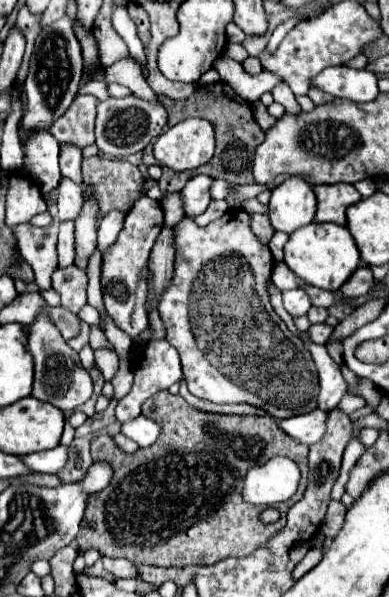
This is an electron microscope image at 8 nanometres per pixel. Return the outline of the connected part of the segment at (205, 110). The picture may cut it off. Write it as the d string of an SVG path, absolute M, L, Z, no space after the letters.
M218 81L218 83L198 87L194 91L194 95L188 97L186 101L174 101L174 99L168 99L164 95L160 95L158 101L168 111L168 127L176 125L176 121L182 121L188 117L200 117L200 119L208 119L216 131L216 153L206 165L202 165L194 171L174 171L170 167L164 169L164 175L158 181L158 187L164 195L180 191L186 185L186 181L198 173L218 177L218 179L226 179L232 183L254 183L252 157L254 157L254 149L260 145L260 141L264 141L264 131L260 129L260 125L254 119L252 105L248 101L238 99L234 89L228 83Z

